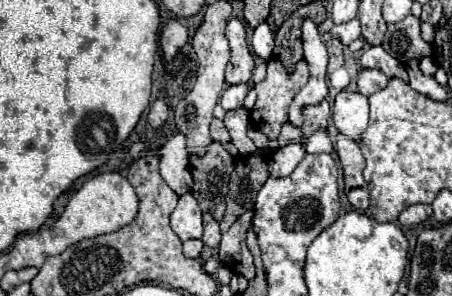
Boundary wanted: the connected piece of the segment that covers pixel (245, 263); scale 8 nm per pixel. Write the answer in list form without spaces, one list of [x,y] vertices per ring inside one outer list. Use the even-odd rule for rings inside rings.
[[[252,211],[244,213],[226,233],[222,233],[220,241],[220,261],[230,267],[236,275],[242,275],[246,279],[254,277],[254,263],[252,253],[246,247],[246,231],[252,225]]]

